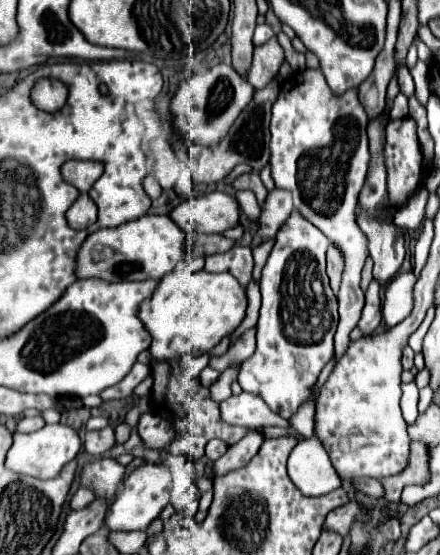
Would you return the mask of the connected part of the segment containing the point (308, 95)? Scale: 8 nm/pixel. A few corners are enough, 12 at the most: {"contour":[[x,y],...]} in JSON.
{"contour":[[320,69],[272,105],[278,189],[344,255],[336,361],[358,325],[368,171],[358,89]]}

